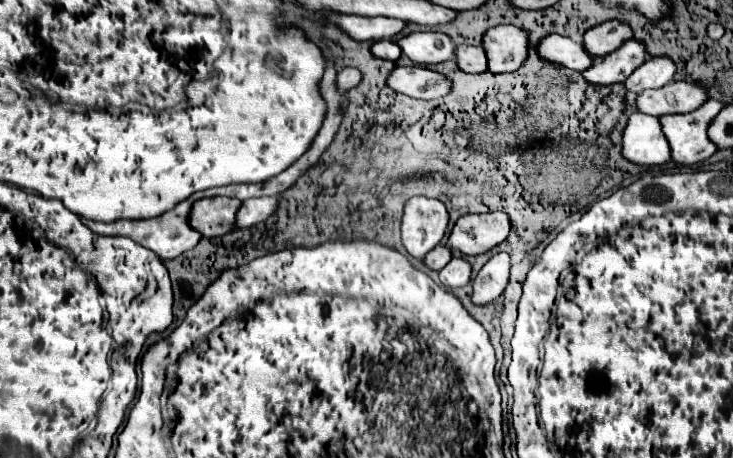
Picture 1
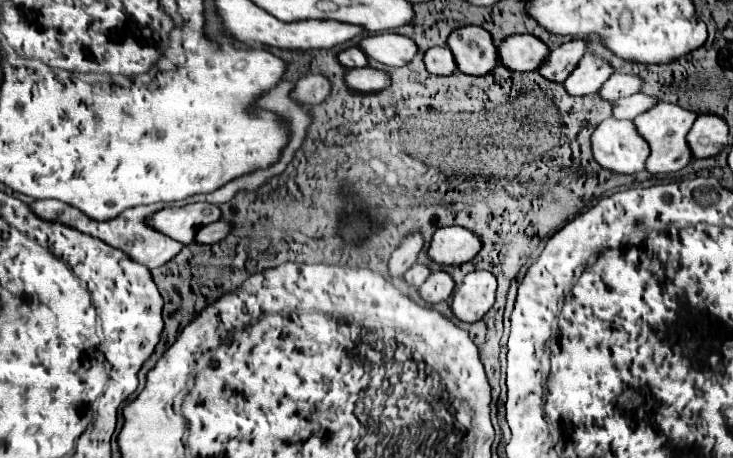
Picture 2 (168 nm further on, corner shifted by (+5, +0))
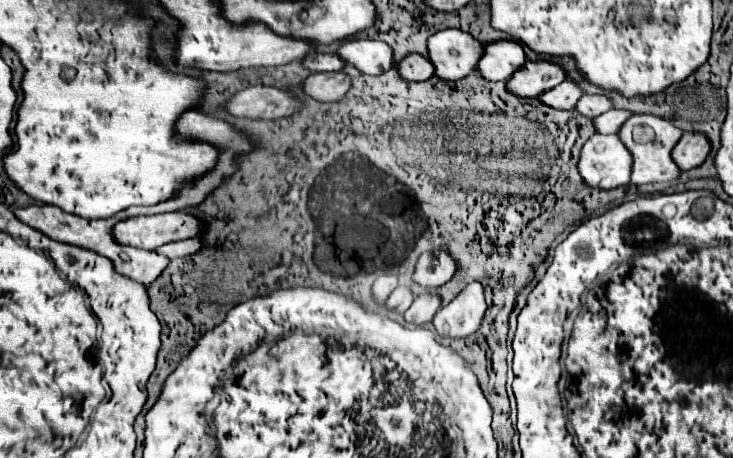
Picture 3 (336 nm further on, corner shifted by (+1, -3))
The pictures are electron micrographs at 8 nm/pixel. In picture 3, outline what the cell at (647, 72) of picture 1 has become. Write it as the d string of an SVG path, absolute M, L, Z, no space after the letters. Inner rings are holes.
M582 95L582 99L578 101L576 109L578 109L582 115L594 119L594 117L602 115L604 111L612 109L612 99L610 99L608 95Z

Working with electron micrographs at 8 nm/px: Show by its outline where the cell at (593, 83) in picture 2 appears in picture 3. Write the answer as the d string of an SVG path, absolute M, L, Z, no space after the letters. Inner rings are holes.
M566 79L564 83L560 83L558 87L554 87L552 91L546 91L540 95L542 103L554 107L554 109L574 109L578 99L584 95L580 83L572 81L572 79Z

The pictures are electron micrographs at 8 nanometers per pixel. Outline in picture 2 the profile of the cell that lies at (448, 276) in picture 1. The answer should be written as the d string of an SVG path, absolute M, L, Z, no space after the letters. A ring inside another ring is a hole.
M434 272L426 278L426 282L420 286L420 298L428 304L438 304L442 300L448 300L454 290L454 280L446 272Z

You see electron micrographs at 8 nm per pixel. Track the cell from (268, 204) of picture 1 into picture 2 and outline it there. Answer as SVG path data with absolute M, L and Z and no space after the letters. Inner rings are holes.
M218 220L218 222L212 222L212 224L204 226L204 228L200 228L200 230L196 232L194 242L196 242L196 244L204 244L204 246L206 246L206 244L216 244L216 242L220 242L228 232L230 232L230 224L224 222L224 220Z

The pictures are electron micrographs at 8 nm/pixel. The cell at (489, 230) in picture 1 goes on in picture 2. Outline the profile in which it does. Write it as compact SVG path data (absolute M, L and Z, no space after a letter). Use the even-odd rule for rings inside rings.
M446 226L434 232L426 254L436 264L460 266L470 262L478 254L480 246L480 238L474 232L460 226Z

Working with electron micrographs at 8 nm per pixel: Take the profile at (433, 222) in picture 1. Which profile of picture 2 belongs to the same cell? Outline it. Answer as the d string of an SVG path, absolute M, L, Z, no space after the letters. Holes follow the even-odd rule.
M412 234L402 240L402 244L394 250L390 262L388 262L388 276L396 278L402 276L418 258L418 252L422 250L422 238L420 234Z

